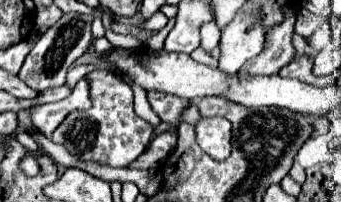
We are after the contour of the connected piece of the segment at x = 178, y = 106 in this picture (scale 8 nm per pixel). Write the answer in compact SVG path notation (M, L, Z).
M147 92L147 98L154 108L154 112L164 120L164 122L172 122L172 130L178 128L178 118L182 108L188 106L188 100L172 96L172 94L162 94L162 92Z

